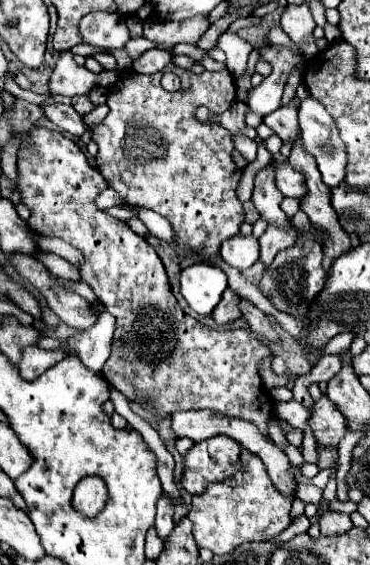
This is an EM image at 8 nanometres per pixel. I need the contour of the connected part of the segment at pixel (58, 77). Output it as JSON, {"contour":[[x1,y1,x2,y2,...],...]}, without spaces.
{"contour":[[63,52,59,62,55,64,55,70,51,74,51,94,63,94,63,96,79,96,87,94,95,86,109,88,119,80,117,70,103,70,101,74,93,74,83,66,77,66,72,53]]}

